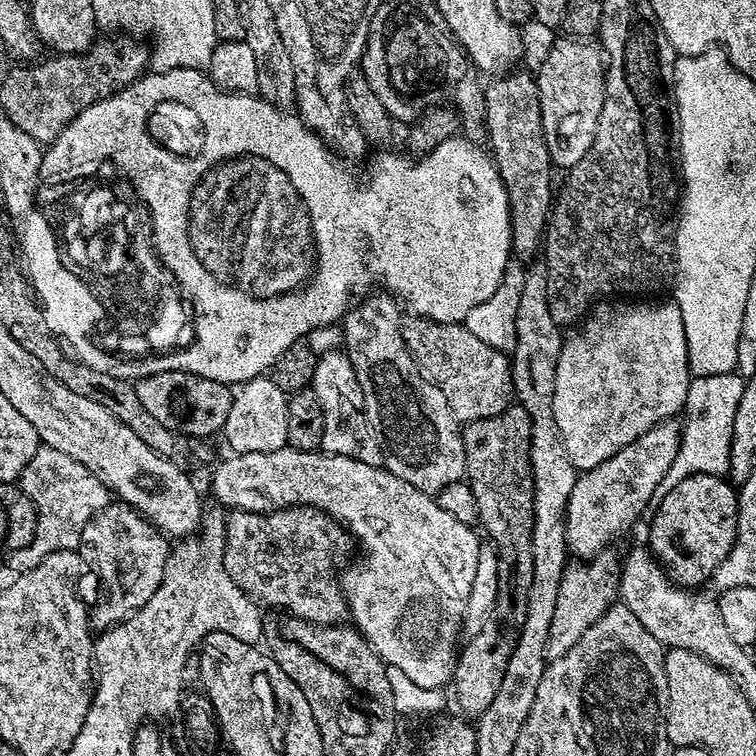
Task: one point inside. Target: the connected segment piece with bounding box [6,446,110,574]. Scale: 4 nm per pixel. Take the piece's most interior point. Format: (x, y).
(66, 495)

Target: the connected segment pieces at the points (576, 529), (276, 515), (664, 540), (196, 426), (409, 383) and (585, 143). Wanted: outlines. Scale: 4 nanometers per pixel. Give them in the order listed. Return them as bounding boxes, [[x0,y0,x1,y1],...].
[[564,419,680,558],[226,506,349,625],[646,474,739,590],[135,372,234,436],[343,295,466,494],[534,38,606,170]]

